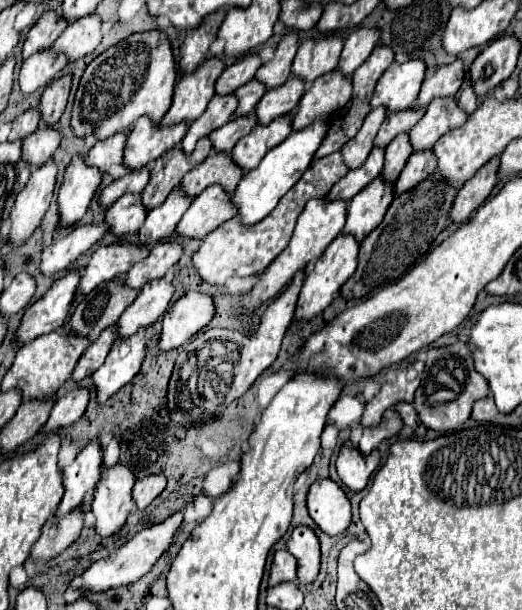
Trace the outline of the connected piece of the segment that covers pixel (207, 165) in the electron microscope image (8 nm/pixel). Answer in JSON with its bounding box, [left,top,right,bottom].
[179,152,243,198]

